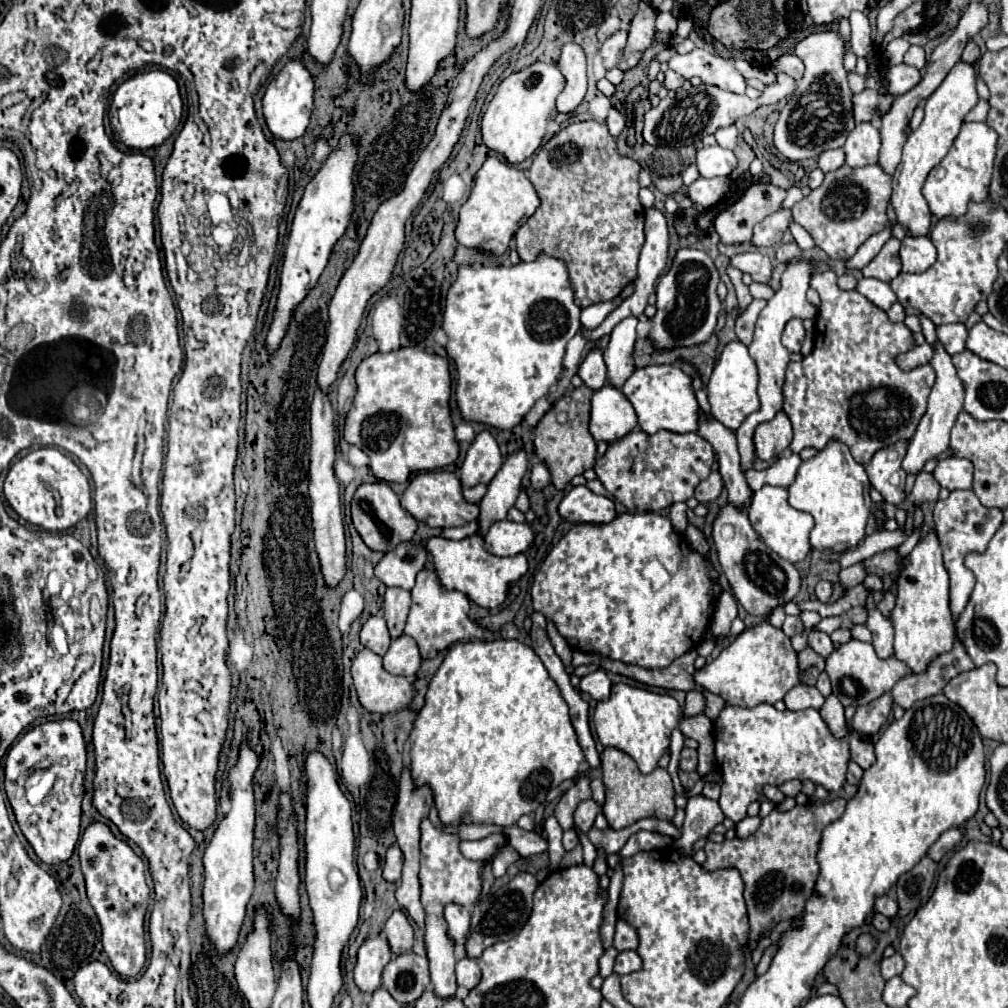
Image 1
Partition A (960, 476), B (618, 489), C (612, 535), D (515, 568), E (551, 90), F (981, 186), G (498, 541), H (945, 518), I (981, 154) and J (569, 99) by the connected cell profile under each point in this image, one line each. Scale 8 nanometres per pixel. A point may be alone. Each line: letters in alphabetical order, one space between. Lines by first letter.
A
B
C
D
E
F I
G
H
J

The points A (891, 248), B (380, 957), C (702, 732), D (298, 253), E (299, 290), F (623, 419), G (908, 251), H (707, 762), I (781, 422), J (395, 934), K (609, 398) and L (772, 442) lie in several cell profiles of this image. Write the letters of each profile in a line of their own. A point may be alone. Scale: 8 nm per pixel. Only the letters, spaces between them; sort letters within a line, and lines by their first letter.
A
B
C H
D E
F K
G
I L
J

